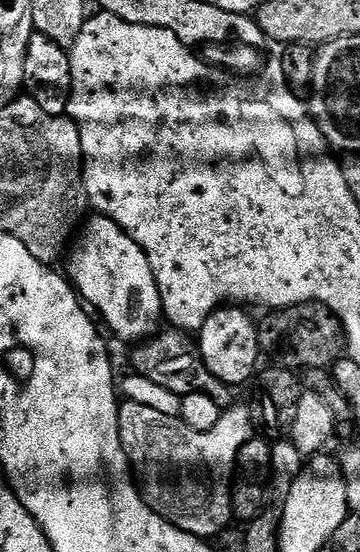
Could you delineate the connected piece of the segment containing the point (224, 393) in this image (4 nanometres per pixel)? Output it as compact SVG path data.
M168 327L137 344L132 353L135 376L150 379L150 383L158 383L160 387L166 387L166 391L174 391L181 395L205 393L210 395L210 399L214 399L214 403L222 407L231 406L234 401L233 386L222 383L222 379L218 379L204 366L199 344L188 337L191 336L187 332Z

